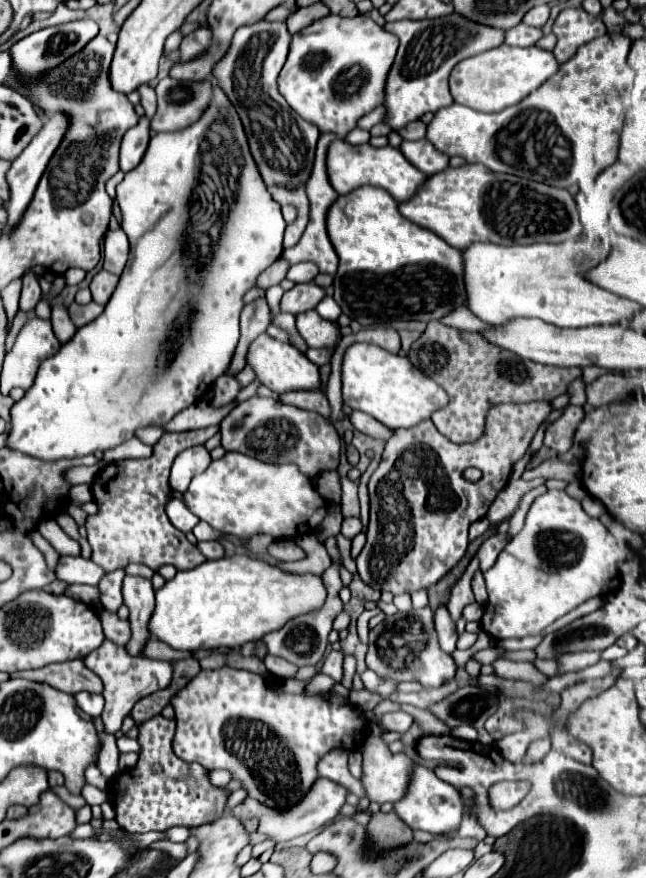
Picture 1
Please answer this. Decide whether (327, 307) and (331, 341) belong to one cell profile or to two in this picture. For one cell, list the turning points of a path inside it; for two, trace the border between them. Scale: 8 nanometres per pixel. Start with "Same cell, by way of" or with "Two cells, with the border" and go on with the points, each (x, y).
Two cells, with the border (315, 310), (317, 310), (317, 313), (319, 313), (319, 315), (321, 315), (321, 317), (323, 317), (324, 319), (337, 320)

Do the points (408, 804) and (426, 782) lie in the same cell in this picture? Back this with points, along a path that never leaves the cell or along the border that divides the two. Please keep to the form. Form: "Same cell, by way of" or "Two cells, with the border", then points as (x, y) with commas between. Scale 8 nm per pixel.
Same cell, by way of (416, 793)

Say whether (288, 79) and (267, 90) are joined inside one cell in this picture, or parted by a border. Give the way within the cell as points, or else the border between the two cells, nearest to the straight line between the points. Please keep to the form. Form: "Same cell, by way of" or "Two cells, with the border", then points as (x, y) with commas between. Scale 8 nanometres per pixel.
Two cells, with the border (292, 36), (287, 60), (277, 77), (278, 90), (285, 98), (285, 101), (287, 101), (288, 106), (300, 118), (316, 125), (320, 134)

